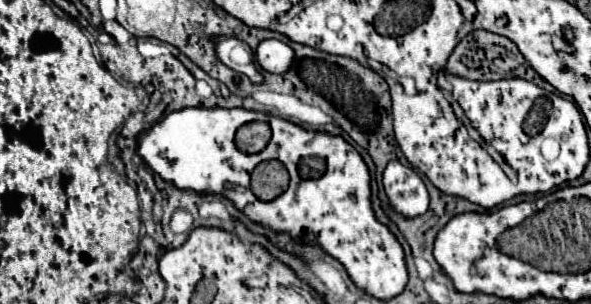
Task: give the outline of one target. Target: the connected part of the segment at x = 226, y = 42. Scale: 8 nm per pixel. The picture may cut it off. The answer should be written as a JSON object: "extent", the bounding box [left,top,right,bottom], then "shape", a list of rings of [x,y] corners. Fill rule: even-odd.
{"extent":[219,36,263,84],"shape":[[[219,36],[219,62],[223,62],[227,68],[231,68],[235,72],[241,72],[241,74],[249,76],[253,82],[261,84],[263,78],[257,72],[253,60],[251,60],[251,50],[249,50],[247,60],[245,60],[245,50],[249,50],[249,48],[239,38],[235,38],[235,36]]]}

